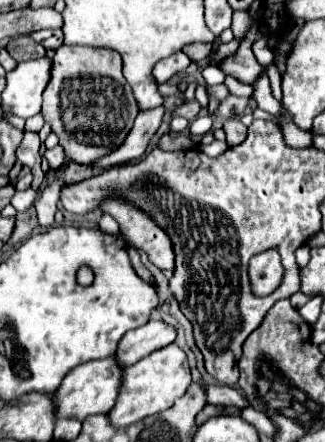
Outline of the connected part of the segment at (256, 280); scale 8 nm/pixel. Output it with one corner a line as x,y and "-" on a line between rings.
266,250
250,260
250,282
254,294
272,294
280,286
280,254

